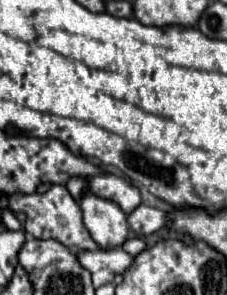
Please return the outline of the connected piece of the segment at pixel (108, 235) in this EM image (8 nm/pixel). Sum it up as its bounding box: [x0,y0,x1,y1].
[80,193,128,249]

